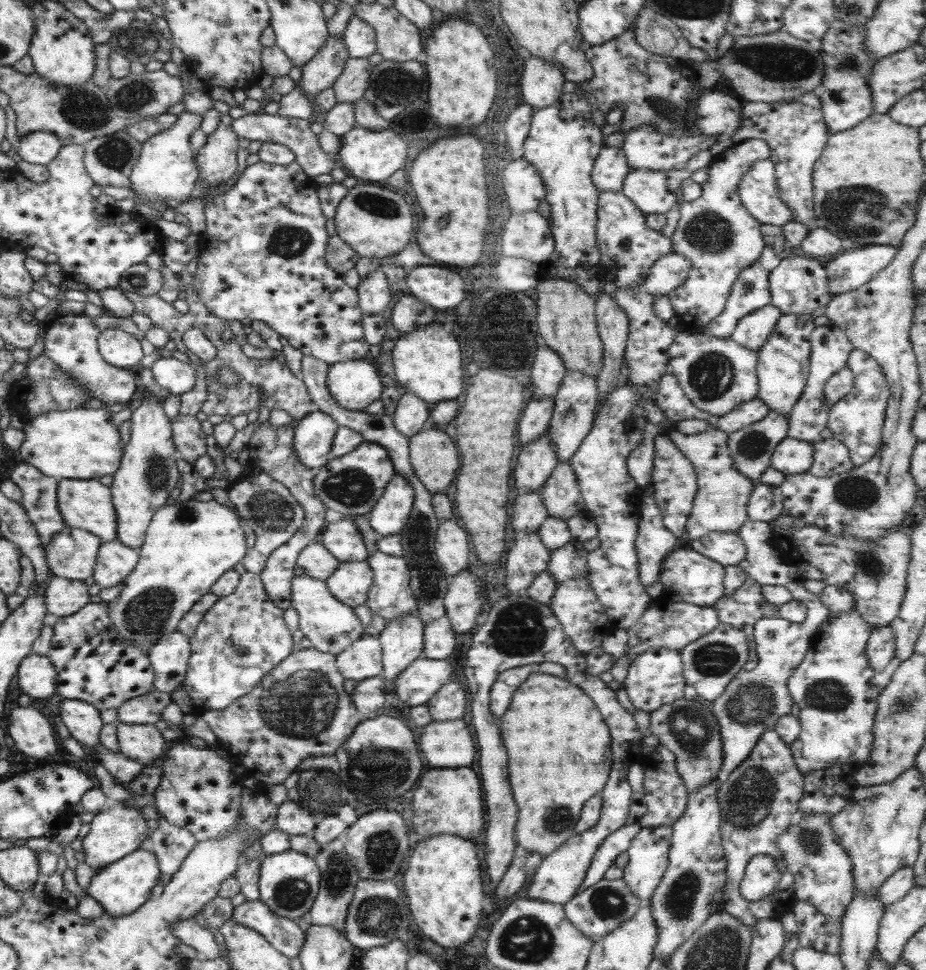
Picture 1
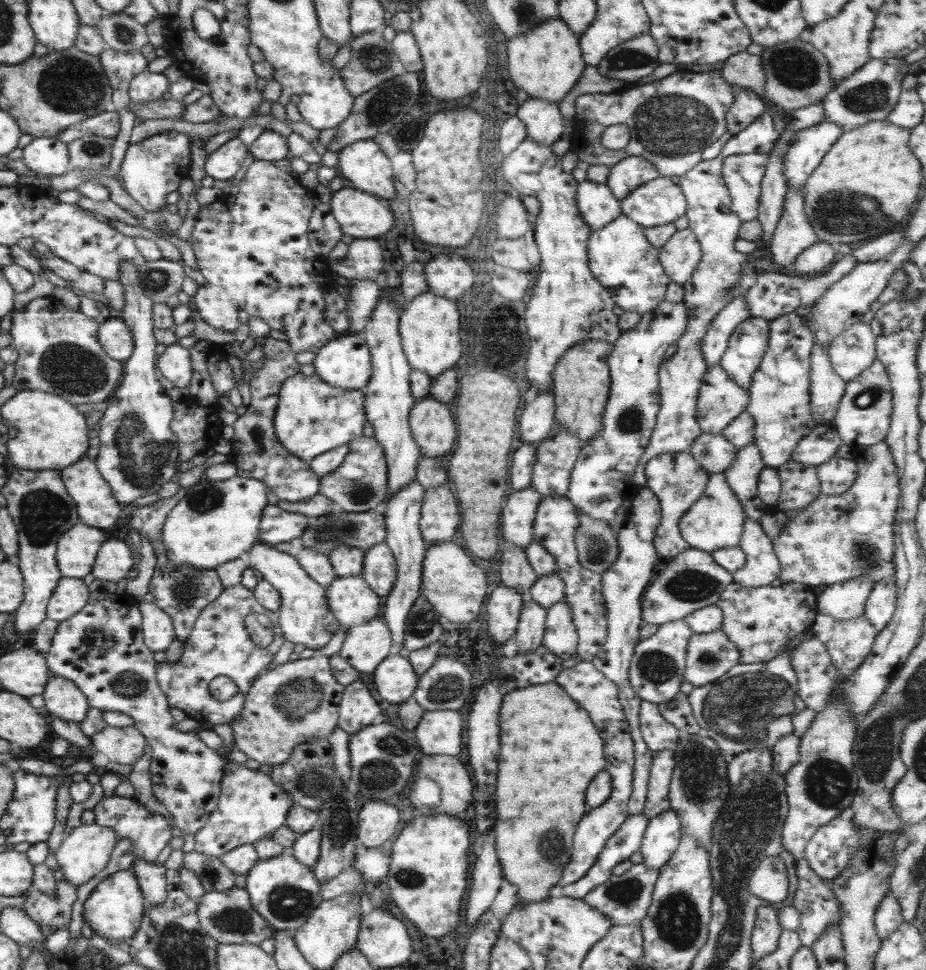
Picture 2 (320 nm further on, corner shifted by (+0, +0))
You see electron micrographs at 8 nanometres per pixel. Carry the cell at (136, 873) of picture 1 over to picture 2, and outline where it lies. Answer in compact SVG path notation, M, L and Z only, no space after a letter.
M130 869L113 872L97 883L83 902L82 920L94 933L106 938L109 943L127 940L137 930L144 916L144 906L137 879Z

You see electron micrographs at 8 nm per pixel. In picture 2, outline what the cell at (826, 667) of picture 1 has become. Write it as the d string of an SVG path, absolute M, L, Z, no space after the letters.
M861 575L845 582L825 585L816 596L816 613L845 620L863 616L865 600L872 587L872 578Z

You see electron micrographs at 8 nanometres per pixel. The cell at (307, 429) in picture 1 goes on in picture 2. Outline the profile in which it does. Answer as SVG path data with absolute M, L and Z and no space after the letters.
M295 373L281 381L272 416L278 443L289 454L305 462L359 438L365 420L364 394L360 390L334 387L315 373L308 376Z

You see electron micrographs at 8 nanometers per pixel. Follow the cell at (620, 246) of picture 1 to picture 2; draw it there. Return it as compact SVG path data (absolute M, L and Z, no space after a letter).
M624 214L589 233L586 244L587 267L595 280L612 296L615 305L627 312L643 314L664 299L667 283L658 261L659 251L643 236L642 226Z

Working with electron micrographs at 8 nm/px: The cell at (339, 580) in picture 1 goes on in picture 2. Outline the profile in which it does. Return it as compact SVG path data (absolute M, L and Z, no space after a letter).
M359 575L336 576L324 591L327 609L340 628L372 620L379 609L379 597Z

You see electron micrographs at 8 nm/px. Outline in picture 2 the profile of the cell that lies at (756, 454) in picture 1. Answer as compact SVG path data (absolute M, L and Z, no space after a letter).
M754 441L743 448L737 448L733 463L729 463L723 472L727 486L737 498L744 515L749 520L759 523L759 516L767 507L757 498L757 476L764 468L763 462Z

